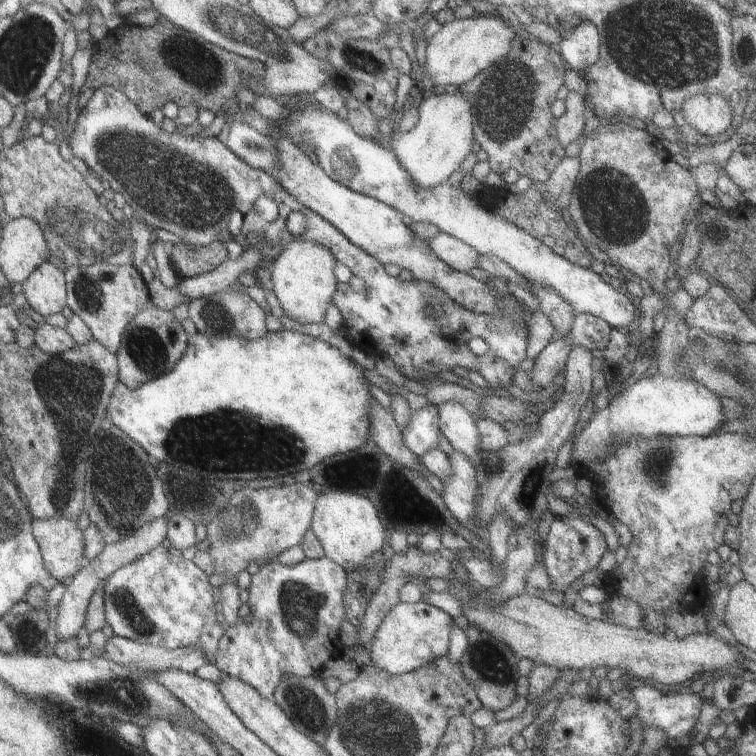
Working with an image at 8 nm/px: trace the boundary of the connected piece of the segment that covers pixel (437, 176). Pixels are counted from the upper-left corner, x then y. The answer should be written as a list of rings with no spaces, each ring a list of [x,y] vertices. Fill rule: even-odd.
[[[459,90],[455,94],[443,93],[439,96],[428,93],[421,95],[414,102],[420,115],[418,122],[408,132],[396,130],[392,136],[392,146],[390,146],[389,150],[400,164],[400,167],[405,171],[414,187],[418,189],[432,189],[448,182],[454,172],[460,171],[461,164],[471,153],[472,144],[475,140],[473,136],[472,108]]]

